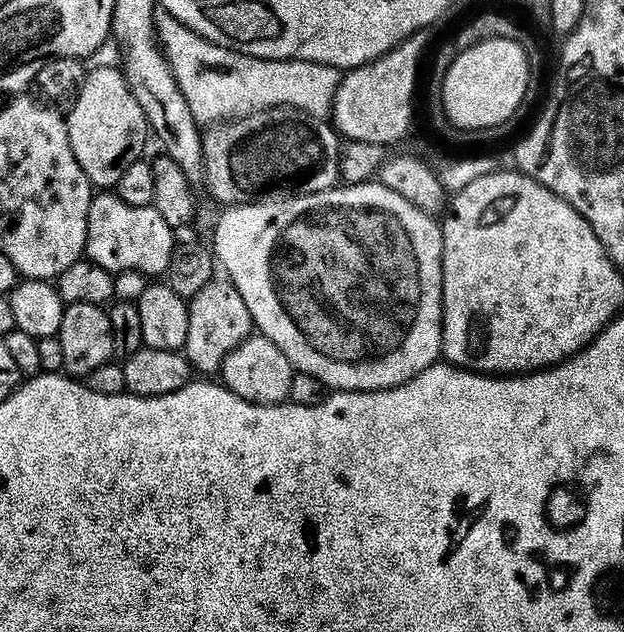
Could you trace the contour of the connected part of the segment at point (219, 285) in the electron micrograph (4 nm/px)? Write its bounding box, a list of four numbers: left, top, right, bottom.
[184,279,256,374]

